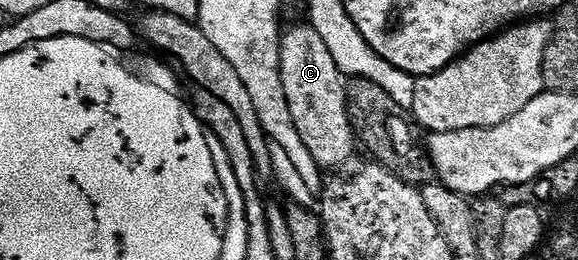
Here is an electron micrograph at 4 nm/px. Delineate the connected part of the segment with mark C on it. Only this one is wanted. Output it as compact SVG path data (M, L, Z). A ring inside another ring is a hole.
M309 25L285 28L278 49L278 81L280 95L284 100L284 111L292 117L300 141L308 145L308 153L316 157L323 169L342 167L354 155L356 140L346 112L347 80L342 70L332 61L324 37Z

